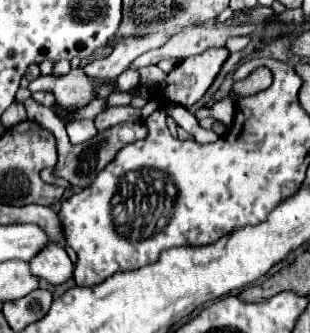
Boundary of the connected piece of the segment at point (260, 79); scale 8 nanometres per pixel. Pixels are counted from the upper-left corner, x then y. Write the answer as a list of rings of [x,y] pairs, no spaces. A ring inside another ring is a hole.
[[[257,68],[248,78],[234,82],[234,86],[232,86],[232,90],[230,90],[232,102],[236,102],[236,96],[248,96],[268,88],[272,80],[273,76],[268,68]]]

